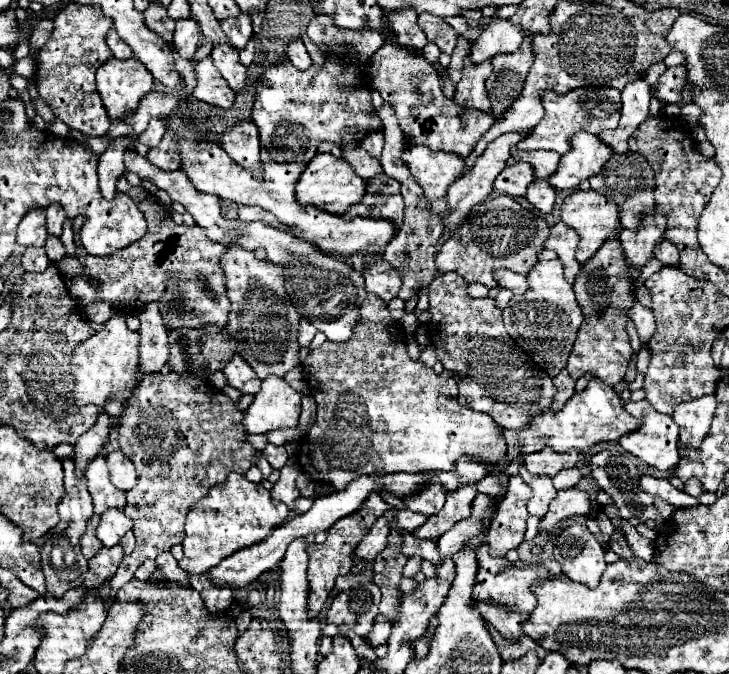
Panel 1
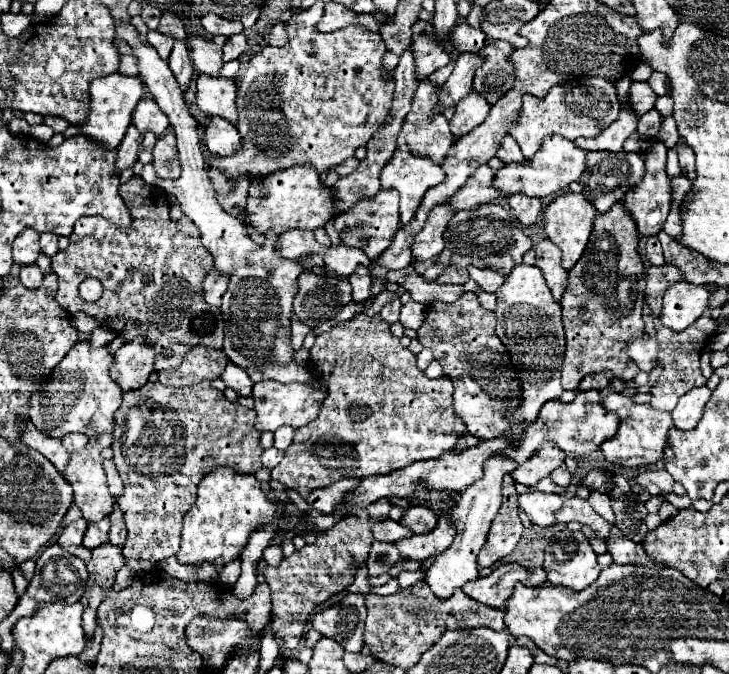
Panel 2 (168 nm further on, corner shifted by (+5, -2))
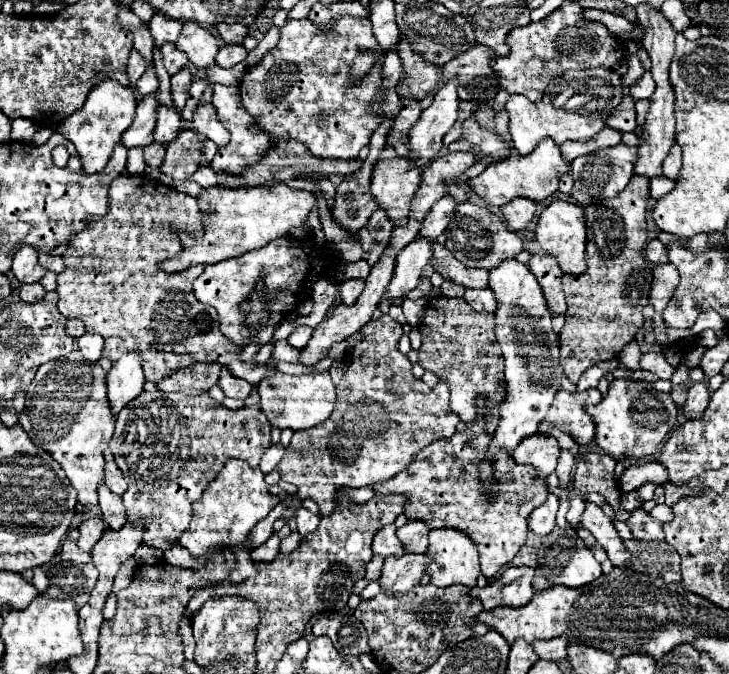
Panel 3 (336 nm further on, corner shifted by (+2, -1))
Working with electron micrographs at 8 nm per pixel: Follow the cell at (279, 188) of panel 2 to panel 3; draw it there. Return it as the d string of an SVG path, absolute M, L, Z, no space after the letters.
M276 183L274 187L208 187L202 189L198 195L198 207L200 211L216 211L216 217L204 225L202 237L192 237L178 233L184 245L184 251L176 255L174 259L166 261L162 269L166 273L182 271L190 265L198 263L218 263L222 259L244 255L246 251L260 249L268 245L270 241L284 237L294 227L308 227L308 215L316 205L316 197L310 191L294 189L284 183Z

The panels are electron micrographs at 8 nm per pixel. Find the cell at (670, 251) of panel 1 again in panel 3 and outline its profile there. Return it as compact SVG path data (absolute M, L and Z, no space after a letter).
M658 239L648 241L646 245L646 257L654 263L654 265L664 265L668 263L668 249L666 245L662 245Z

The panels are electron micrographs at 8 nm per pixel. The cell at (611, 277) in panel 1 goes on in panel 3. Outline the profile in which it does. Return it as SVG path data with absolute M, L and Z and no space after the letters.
M634 175L624 193L614 199L606 201L592 201L586 205L586 227L588 227L588 245L586 245L586 273L582 275L564 275L562 285L566 293L568 313L566 323L560 333L560 359L566 377L572 383L578 383L580 375L602 361L610 361L620 355L622 347L636 339L636 333L644 325L642 309L648 305L648 293L652 283L652 269L654 265L646 261L646 209L650 205L650 191L648 181L644 177Z

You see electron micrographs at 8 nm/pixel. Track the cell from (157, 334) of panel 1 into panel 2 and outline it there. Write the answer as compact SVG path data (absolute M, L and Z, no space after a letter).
M137 338L115 352L109 374L123 392L139 390L143 384L147 384L147 378L153 372L153 360L155 352L151 346Z

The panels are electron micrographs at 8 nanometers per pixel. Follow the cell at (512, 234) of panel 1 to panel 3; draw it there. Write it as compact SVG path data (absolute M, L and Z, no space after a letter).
M464 201L456 207L444 235L444 247L464 265L478 269L494 269L496 265L500 265L502 259L514 259L524 249L522 239L516 233L512 233L496 213L488 211L488 207L480 207L470 201Z

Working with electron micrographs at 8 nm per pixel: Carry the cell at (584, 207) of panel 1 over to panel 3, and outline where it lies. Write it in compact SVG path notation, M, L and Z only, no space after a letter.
M552 201L546 205L546 209L540 213L540 219L536 223L536 241L542 245L542 249L550 255L554 255L562 267L564 273L580 275L586 271L584 251L586 251L586 215L580 205L574 205L570 201Z

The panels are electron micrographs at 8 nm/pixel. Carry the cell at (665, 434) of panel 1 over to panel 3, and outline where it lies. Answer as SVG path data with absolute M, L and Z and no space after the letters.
M616 379L610 383L608 395L598 405L588 405L586 411L596 423L598 447L616 461L622 461L622 457L640 459L654 455L676 425L678 415L678 409L668 393L660 393L652 385L626 379Z

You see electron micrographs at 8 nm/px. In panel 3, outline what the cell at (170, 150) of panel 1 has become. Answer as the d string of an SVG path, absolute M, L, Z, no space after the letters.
M182 129L178 137L166 145L166 157L160 171L174 181L186 181L200 167L202 137L196 131Z

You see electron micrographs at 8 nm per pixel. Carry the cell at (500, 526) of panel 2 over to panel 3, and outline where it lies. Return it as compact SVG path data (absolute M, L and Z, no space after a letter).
M478 397L478 419L474 423L460 423L454 437L446 439L446 441L434 441L432 445L428 445L426 449L422 449L416 455L416 461L404 469L402 473L394 475L390 481L378 481L372 485L376 495L404 495L406 497L406 505L404 505L404 515L408 519L422 519L426 521L428 529L442 529L442 527L454 527L468 533L474 543L478 545L480 551L480 567L482 567L482 575L492 579L500 573L500 569L510 563L514 559L514 555L518 553L518 549L524 545L526 541L526 533L528 533L528 515L534 507L538 507L542 501L546 501L548 497L548 489L544 479L534 479L536 471L532 465L518 465L512 461L512 457L508 457L504 451L500 455L494 457L494 477L500 477L494 481L492 485L492 493L486 499L486 495L478 493L474 489L474 477L478 473L478 463L488 455L488 445L492 441L492 435L498 427L498 407L488 409L486 401L482 397Z

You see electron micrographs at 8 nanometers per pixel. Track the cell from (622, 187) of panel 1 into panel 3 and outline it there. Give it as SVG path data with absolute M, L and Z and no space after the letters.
M618 143L616 147L600 149L592 155L582 155L574 159L572 161L574 189L570 197L580 205L590 205L592 201L602 201L602 199L614 199L630 183L630 177L634 175L634 161L638 161L638 149L626 147L624 143Z

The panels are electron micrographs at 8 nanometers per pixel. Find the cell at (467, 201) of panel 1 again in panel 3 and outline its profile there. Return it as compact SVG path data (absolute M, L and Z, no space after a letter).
M416 237L410 245L406 245L406 249L402 249L396 257L394 279L386 289L386 297L396 299L412 291L418 285L420 273L430 263L430 259L432 259L432 243L426 241L426 237Z

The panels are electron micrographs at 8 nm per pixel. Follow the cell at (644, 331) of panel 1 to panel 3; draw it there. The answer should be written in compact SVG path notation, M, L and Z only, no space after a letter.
M644 353L642 359L640 359L640 365L642 365L642 369L652 371L658 379L670 379L672 377L672 371L674 371L666 363L666 359L664 359L662 353Z

